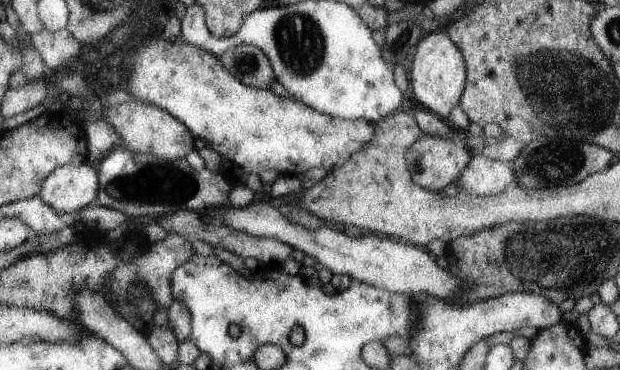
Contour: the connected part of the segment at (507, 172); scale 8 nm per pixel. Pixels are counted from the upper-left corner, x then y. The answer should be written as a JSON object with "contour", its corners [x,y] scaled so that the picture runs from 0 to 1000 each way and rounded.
{"contour":[[[766,403],[761,427],[750,449],[737,489],[745,514],[753,522],[768,530],[781,530],[789,524],[798,524],[813,519],[818,511],[832,505],[831,500],[831,459],[818,446],[818,438],[802,435],[787,424],[782,424],[773,405]]]}

